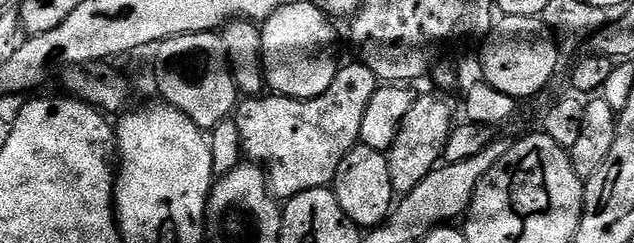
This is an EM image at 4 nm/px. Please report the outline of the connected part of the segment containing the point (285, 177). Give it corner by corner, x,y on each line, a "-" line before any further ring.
359,63
346,64
336,72
329,89
316,98
292,98
279,95
261,95
241,100
234,110
234,120
241,133
243,156
249,162
261,166
268,178
268,188
273,197
287,199
302,191
323,189
331,186
336,179
336,172
346,159
351,149
360,144
362,118
366,115
366,107
370,107
370,99
374,99
378,82
370,67

